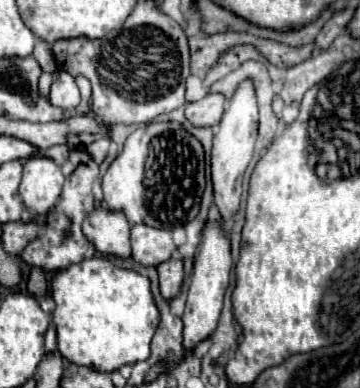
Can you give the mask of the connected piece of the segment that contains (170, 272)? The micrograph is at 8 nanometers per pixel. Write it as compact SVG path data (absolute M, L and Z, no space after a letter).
M173 257L157 267L159 271L159 291L161 297L171 301L179 295L181 281L183 281L183 263L179 257Z

